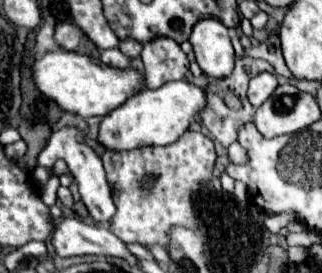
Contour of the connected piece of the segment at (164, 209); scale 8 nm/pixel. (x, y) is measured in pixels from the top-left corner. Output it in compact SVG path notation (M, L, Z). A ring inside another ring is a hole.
M187 130L169 146L143 146L119 152L105 148L101 158L117 206L117 212L109 222L109 228L117 238L123 242L165 246L173 224L187 228L197 226L191 194L211 180L215 164L215 146L211 138Z

